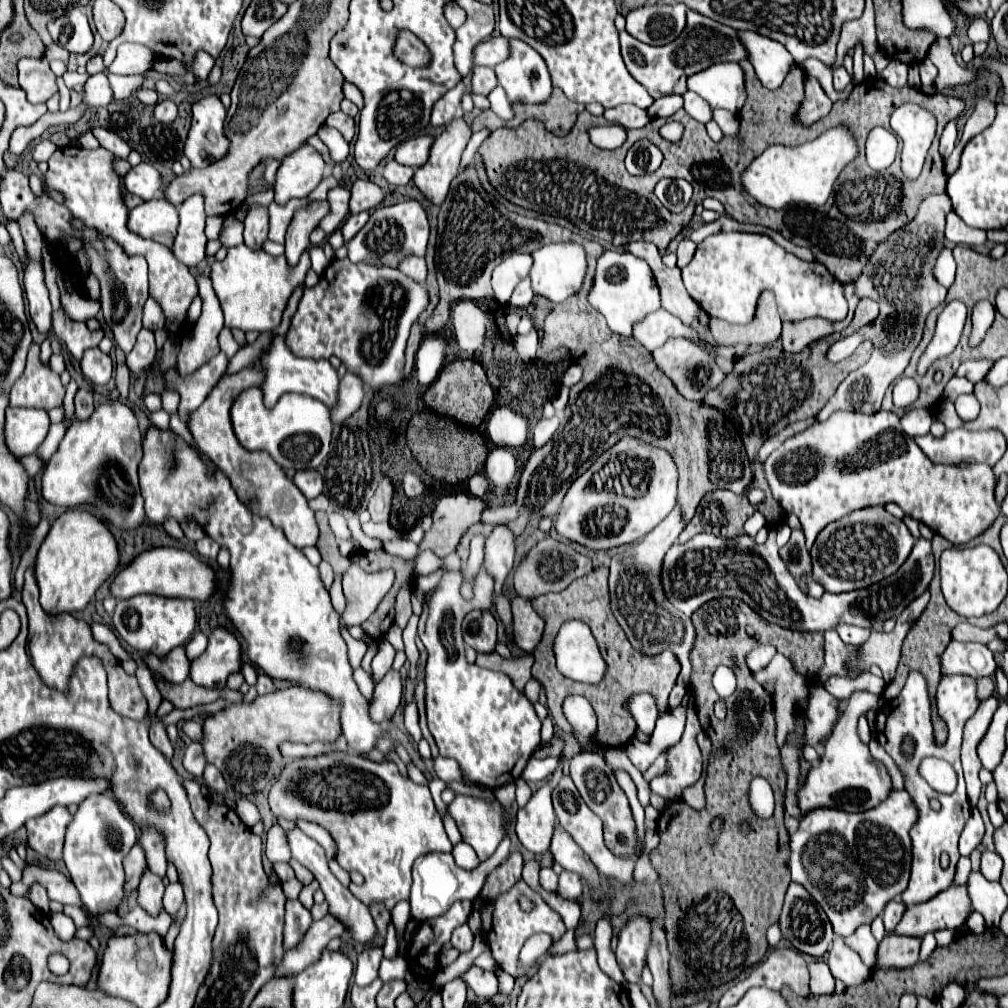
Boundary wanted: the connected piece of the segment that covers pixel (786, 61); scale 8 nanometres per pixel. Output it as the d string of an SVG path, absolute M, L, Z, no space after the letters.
M748 30L738 32L740 38L744 40L744 48L748 48L748 60L754 66L758 80L762 82L762 86L776 90L784 82L794 58L776 40L760 36L758 32Z

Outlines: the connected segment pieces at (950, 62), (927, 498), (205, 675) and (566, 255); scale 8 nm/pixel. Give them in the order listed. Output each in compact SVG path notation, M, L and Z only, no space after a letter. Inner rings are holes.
M938 38L932 48L928 50L926 54L940 70L935 84L934 84L934 94L941 93L945 88L949 88L949 83L951 84L951 76L955 75L956 60L954 60L954 54L950 50L950 42L948 38Z
M838 410L826 422L814 422L806 430L790 436L766 458L764 474L770 492L774 500L782 506L782 510L792 512L800 518L808 551L812 548L818 532L828 522L838 520L848 512L886 502L896 502L904 510L904 514L918 522L924 522L928 528L944 536L954 546L966 544L968 540L976 538L996 520L996 478L992 474L992 468L988 464L932 464L916 446L916 442L902 430L898 416L886 410L880 410L876 414Z
M216 628L208 638L208 648L190 664L190 678L204 688L224 688L228 674L240 670L240 642L226 630Z
M574 242L548 244L548 246L534 250L532 258L534 258L534 264L530 268L530 280L532 280L534 294L544 296L552 304L560 304L570 294L580 290L584 272L586 272L586 256L584 256L584 248L580 244L574 244Z

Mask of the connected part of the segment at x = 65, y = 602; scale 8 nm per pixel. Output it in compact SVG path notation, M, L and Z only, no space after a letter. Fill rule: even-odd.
M68 510L60 514L45 537L34 564L34 576L40 586L40 604L44 612L72 614L86 608L98 586L118 568L118 546L102 520L86 510Z

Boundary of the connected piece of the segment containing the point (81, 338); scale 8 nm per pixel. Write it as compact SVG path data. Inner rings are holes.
M62 309L54 312L54 334L74 358L82 358L82 352L90 346L98 346L98 342L104 336L102 330L90 332L86 328L86 322L70 320Z

